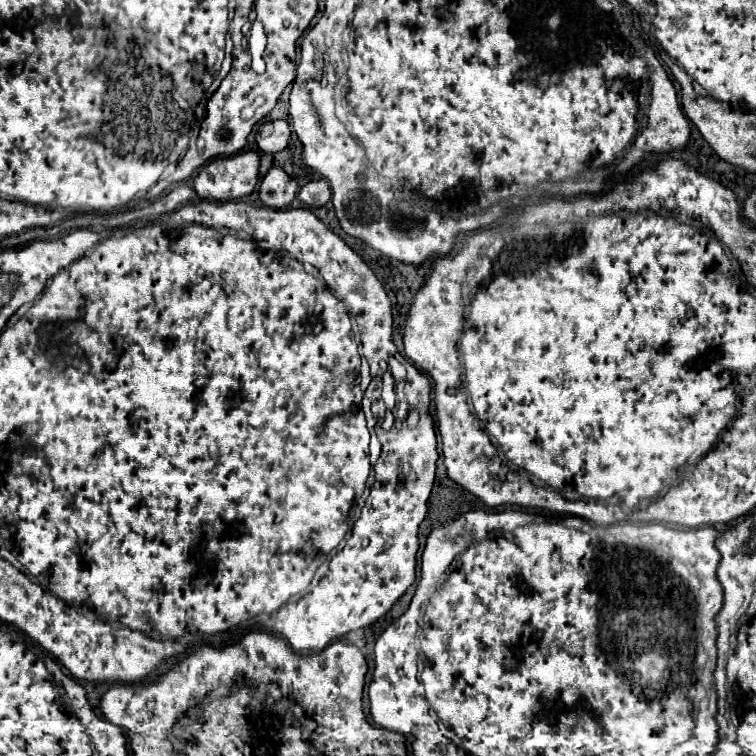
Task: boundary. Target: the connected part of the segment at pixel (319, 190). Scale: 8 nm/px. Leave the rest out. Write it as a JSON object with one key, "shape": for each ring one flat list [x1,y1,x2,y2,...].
{"shape":[[310,181,308,185,304,185,298,193,300,201,306,205,306,207,322,207,330,201,330,189,328,189,328,183,326,181]]}

